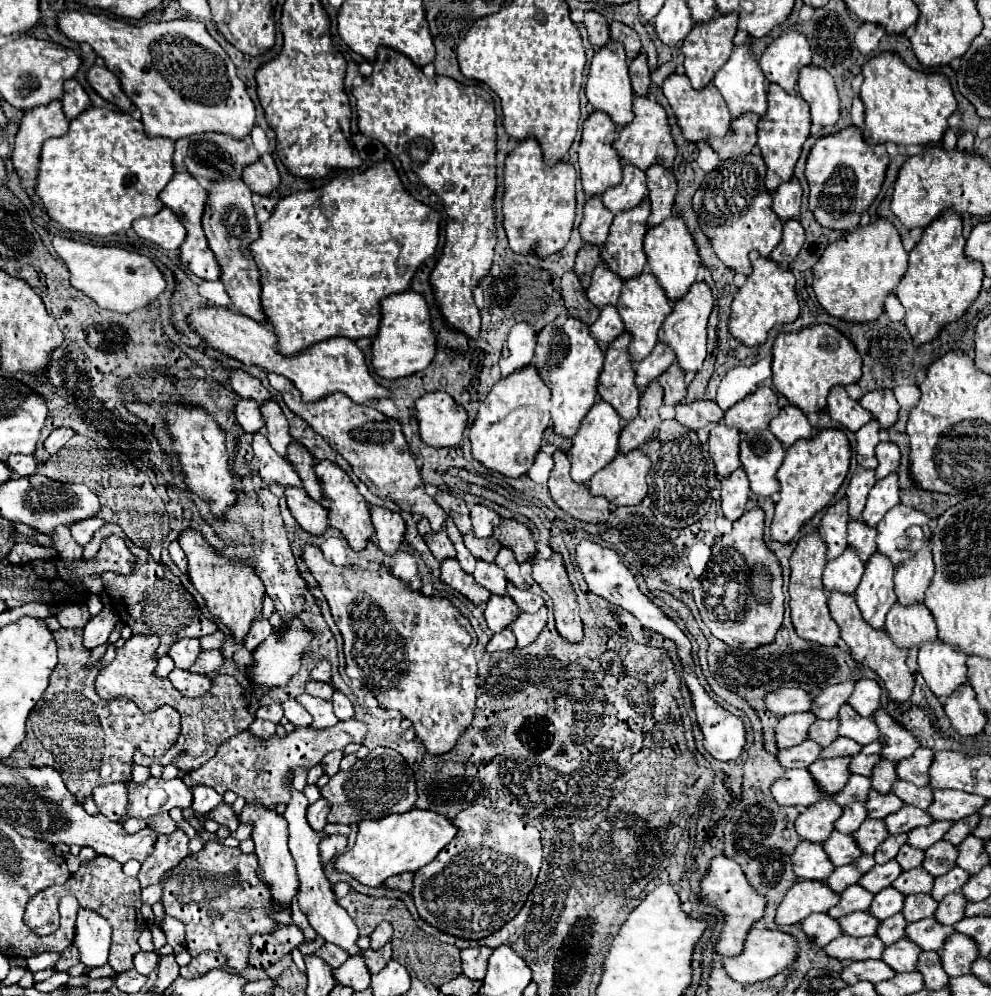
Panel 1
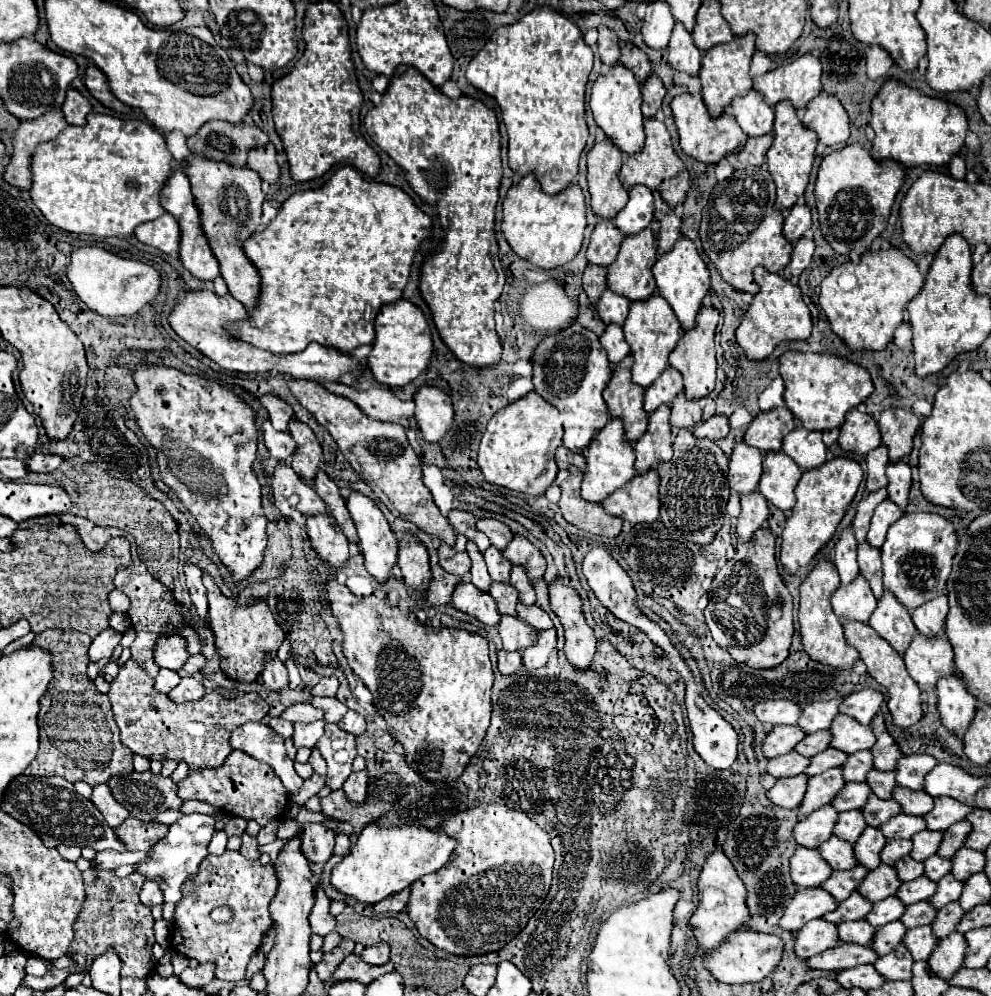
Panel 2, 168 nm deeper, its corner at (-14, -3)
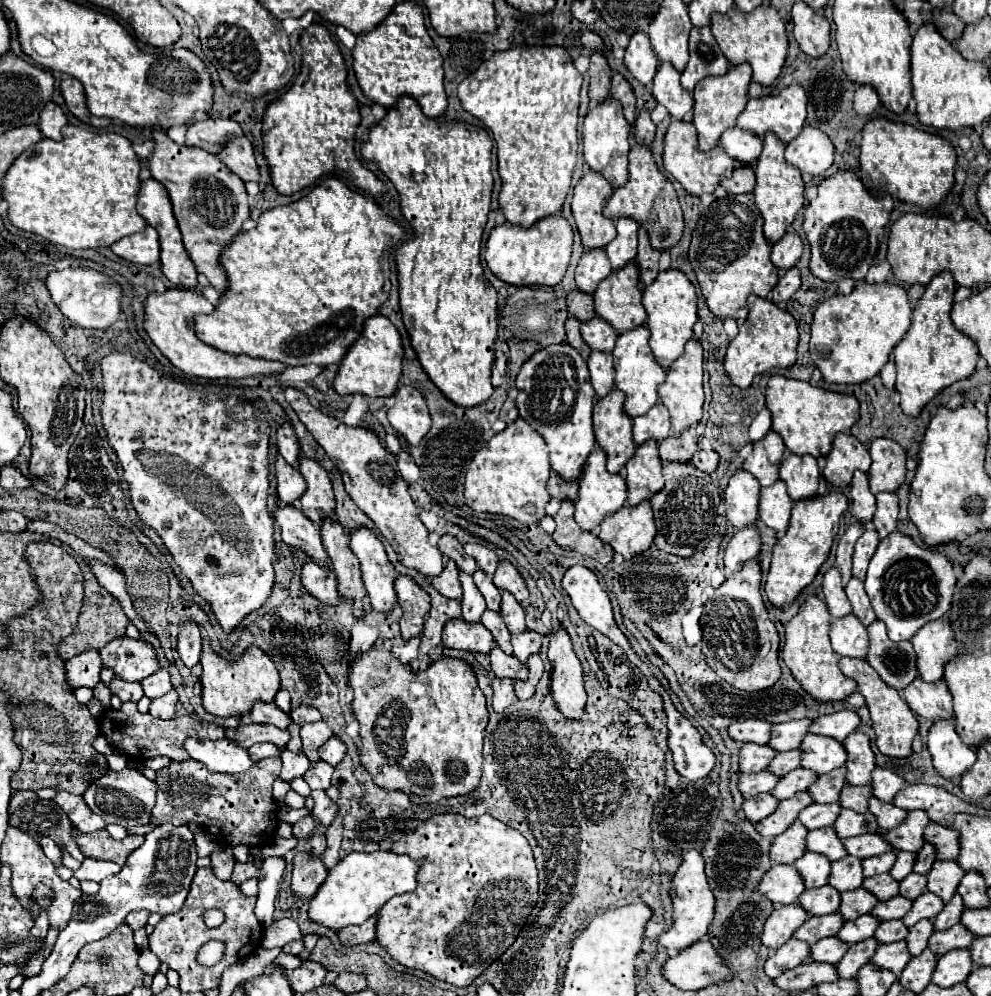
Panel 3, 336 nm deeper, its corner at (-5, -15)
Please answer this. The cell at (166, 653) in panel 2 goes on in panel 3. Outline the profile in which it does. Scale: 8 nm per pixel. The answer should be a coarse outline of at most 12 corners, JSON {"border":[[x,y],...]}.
{"border":[[118,637],[100,657],[124,681],[160,669],[144,639]]}

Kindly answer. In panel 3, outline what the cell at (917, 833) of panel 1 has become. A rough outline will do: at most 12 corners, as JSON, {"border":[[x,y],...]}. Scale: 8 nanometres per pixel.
{"border":[[898,851],[890,871],[896,881],[912,873],[916,853]]}

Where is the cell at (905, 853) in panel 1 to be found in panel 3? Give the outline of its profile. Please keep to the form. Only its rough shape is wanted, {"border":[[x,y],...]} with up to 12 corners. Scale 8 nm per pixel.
{"border":[[888,873],[864,879],[880,901],[900,893],[900,881]]}

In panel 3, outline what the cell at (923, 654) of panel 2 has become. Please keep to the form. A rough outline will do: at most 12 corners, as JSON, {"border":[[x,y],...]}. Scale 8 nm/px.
{"border":[[918,677],[900,695],[916,715],[930,721],[954,715],[942,679]]}

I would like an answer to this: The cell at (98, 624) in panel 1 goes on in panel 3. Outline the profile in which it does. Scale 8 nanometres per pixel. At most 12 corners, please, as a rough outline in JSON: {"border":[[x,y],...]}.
{"border":[[88,649],[66,661],[70,687],[96,687],[102,659]]}

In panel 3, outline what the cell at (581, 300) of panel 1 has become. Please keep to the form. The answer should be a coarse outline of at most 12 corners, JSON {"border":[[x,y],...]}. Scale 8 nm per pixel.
{"border":[[576,317],[566,321],[566,343],[590,357],[590,347],[582,343],[580,321]]}

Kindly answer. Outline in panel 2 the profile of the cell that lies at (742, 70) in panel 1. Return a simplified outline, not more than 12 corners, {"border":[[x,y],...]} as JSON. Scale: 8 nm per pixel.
{"border":[[751,89],[729,115],[747,137],[773,131],[773,109]]}

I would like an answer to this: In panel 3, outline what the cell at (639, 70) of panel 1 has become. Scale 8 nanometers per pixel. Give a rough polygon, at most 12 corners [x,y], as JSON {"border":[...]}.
{"border":[[640,109],[634,121],[636,143],[650,145],[656,125],[650,111]]}

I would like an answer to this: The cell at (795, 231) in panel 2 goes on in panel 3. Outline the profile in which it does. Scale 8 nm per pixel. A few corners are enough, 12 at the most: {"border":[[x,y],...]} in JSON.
{"border":[[794,229],[772,245],[772,263],[794,267],[802,239]]}

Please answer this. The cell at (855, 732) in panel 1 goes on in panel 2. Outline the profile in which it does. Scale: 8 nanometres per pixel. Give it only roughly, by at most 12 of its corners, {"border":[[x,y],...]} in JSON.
{"border":[[837,715],[831,731],[831,747],[849,755],[871,749],[871,727]]}

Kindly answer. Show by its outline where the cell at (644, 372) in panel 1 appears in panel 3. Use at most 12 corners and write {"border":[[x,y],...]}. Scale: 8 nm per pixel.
{"border":[[662,403],[634,417],[634,443],[670,435],[670,415]]}

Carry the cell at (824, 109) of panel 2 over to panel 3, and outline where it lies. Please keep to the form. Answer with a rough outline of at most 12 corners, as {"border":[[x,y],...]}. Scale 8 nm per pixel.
{"border":[[810,125],[786,145],[786,161],[812,177],[834,163],[830,137]]}

